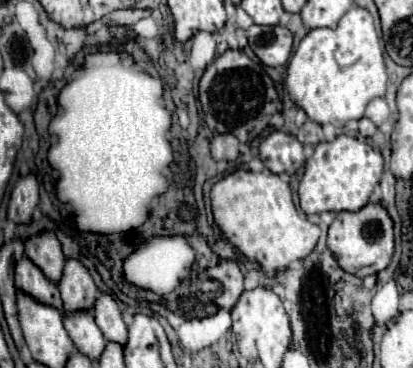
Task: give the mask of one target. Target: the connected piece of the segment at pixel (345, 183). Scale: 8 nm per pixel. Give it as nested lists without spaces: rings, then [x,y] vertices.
[[[339,135],[335,141],[319,143],[311,159],[307,159],[303,179],[299,183],[299,201],[305,215],[323,211],[359,211],[367,205],[369,195],[383,175],[383,157],[369,143],[355,137]]]

